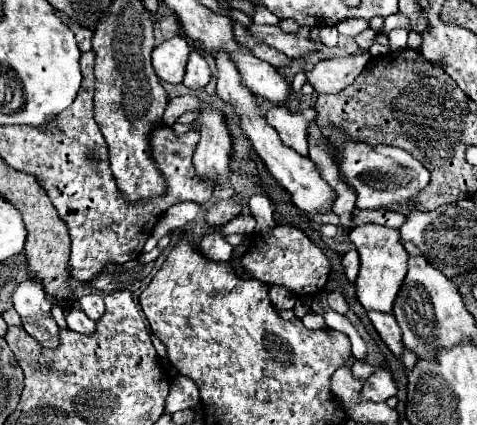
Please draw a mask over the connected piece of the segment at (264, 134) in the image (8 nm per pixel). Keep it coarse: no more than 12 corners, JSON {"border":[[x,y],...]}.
{"border":[[225,51],[217,97],[269,173],[305,213],[331,213],[335,189],[307,155],[283,145]]}

